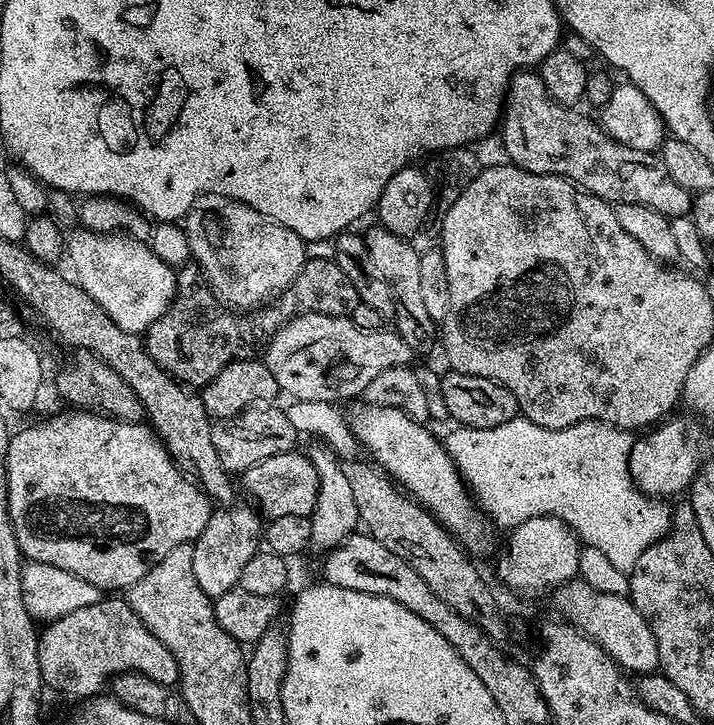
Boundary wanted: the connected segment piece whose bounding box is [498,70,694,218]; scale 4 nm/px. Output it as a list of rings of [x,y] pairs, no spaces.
[[[539,71],[515,72],[512,81],[508,83],[508,95],[504,97],[502,123],[498,128],[498,137],[500,136],[501,142],[504,143],[504,152],[508,155],[505,157],[517,168],[527,172],[564,176],[584,191],[594,193],[598,198],[607,200],[613,206],[641,204],[650,206],[669,218],[688,216],[691,213],[693,193],[684,189],[678,182],[674,182],[674,178],[667,173],[666,166],[659,155],[634,150],[630,146],[622,146],[617,140],[607,136],[593,117],[591,120],[590,117],[576,111],[580,110],[566,104],[559,104],[549,96]]]

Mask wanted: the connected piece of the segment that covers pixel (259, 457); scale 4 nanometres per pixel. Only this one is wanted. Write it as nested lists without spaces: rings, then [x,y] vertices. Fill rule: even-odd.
[[[259,404],[255,405],[251,408],[245,408],[243,411],[239,413],[239,415],[232,417],[230,420],[221,420],[217,421],[216,423],[213,423],[212,425],[212,432],[211,432],[211,441],[214,442],[214,448],[216,449],[218,453],[219,461],[222,462],[222,466],[224,469],[226,469],[227,472],[230,474],[242,474],[246,469],[253,468],[254,465],[257,465],[258,462],[265,461],[266,458],[274,457],[275,454],[280,454],[284,452],[289,452],[295,447],[295,440],[298,440],[298,434],[294,430],[293,426],[290,425],[290,420],[287,416],[287,413],[283,409],[276,409],[272,408],[276,407],[270,404]]]

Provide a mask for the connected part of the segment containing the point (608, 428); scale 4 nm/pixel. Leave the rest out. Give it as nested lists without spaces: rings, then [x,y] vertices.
[[[519,414],[510,422],[502,422],[502,426],[494,426],[493,428],[465,428],[463,426],[456,426],[453,429],[453,432],[448,437],[443,437],[442,443],[447,448],[452,461],[456,463],[456,468],[459,470],[460,475],[464,477],[464,482],[468,485],[476,503],[480,505],[481,512],[484,513],[485,517],[495,527],[497,524],[500,528],[511,530],[530,518],[553,516],[566,526],[570,526],[572,531],[580,537],[587,547],[602,550],[602,554],[608,552],[607,556],[612,556],[610,563],[613,566],[618,566],[618,570],[627,573],[631,573],[634,562],[638,562],[638,557],[642,555],[642,550],[646,550],[646,546],[658,542],[672,528],[672,508],[669,505],[664,505],[667,503],[663,499],[645,496],[632,480],[632,475],[628,469],[634,443],[634,436],[631,431],[616,428],[613,424],[604,424],[600,420],[587,420],[586,422],[578,422],[574,426],[550,430],[546,426],[538,426],[534,422],[524,419]]]

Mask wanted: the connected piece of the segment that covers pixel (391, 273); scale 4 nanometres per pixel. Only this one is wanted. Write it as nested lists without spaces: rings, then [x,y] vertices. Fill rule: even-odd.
[[[373,226],[368,233],[363,233],[366,264],[369,269],[385,284],[388,284],[392,292],[395,304],[394,330],[402,337],[413,350],[424,348],[432,340],[432,335],[437,335],[437,321],[430,318],[430,313],[422,303],[422,286],[418,278],[418,266],[420,265],[420,252],[412,249],[407,239],[403,236],[395,236],[390,230]]]

